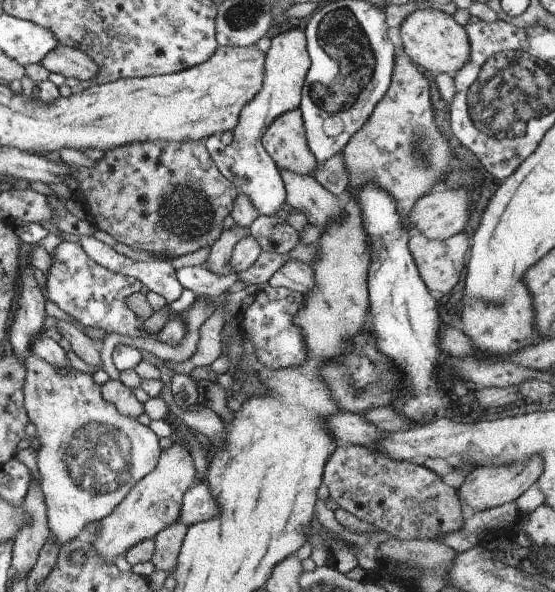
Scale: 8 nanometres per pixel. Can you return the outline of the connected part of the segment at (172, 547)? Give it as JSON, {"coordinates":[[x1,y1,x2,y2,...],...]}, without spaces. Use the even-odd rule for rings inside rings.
{"coordinates":[[175,522,154,537,155,553,151,560,155,570,174,573,177,569,177,557,179,557,187,529,187,525]]}

